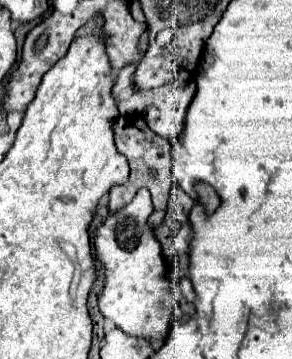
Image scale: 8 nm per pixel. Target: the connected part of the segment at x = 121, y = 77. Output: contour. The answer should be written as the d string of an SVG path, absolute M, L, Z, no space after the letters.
M131 64L131 66L123 68L123 70L117 74L117 80L115 80L115 86L113 86L113 98L115 98L115 100L119 98L121 90L125 90L127 86L131 86L131 76L133 76L135 68L137 68L137 66L133 66L133 64Z

